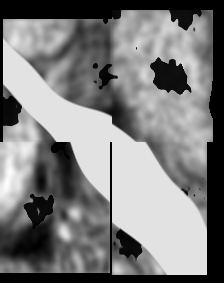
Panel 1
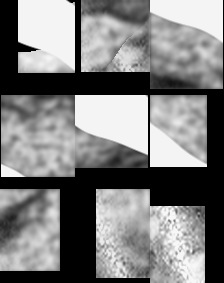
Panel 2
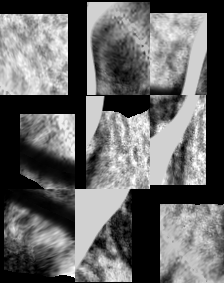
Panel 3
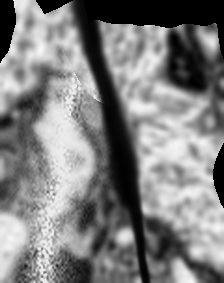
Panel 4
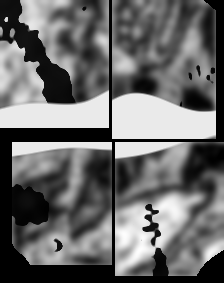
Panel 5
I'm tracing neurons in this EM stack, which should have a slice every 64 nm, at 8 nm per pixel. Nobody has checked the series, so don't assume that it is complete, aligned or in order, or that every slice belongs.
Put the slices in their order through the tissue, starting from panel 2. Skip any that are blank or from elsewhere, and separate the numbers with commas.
2, 1, 4, 5, 3

